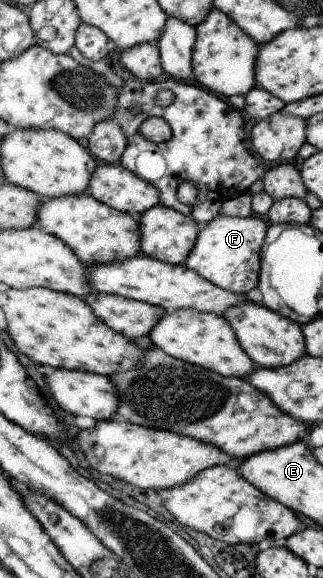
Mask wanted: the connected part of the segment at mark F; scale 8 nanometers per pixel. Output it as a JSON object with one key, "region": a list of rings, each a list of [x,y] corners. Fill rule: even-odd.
{"region":[[[220,214],[201,227],[197,242],[184,265],[219,288],[235,294],[248,294],[259,280],[261,247],[267,229],[265,222],[255,214],[245,218]]]}

